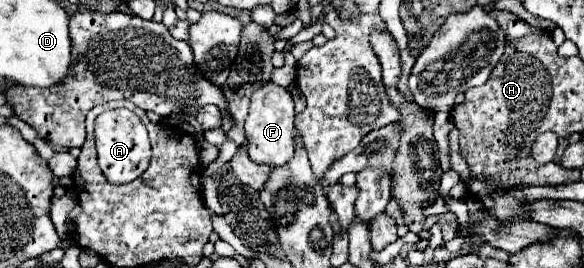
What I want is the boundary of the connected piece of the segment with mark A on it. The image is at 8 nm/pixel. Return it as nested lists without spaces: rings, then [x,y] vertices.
[[[113,109],[105,111],[95,121],[95,149],[97,149],[97,161],[113,185],[125,185],[129,181],[135,181],[135,177],[141,177],[151,161],[151,143],[147,137],[147,129],[141,123],[141,119],[129,111],[129,109]]]

